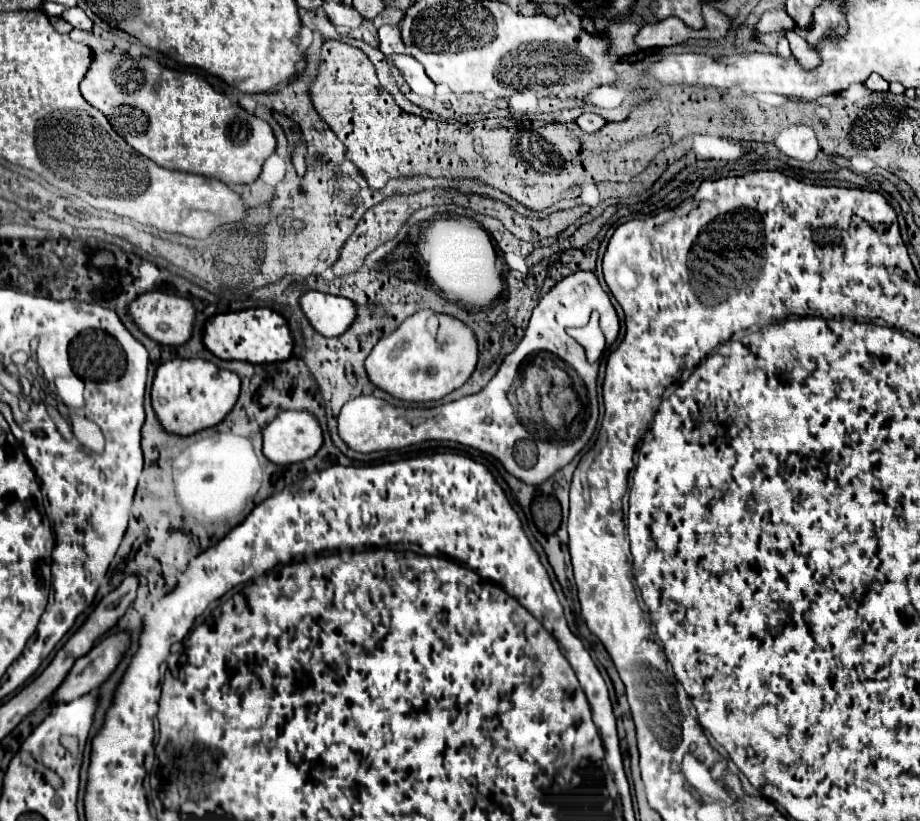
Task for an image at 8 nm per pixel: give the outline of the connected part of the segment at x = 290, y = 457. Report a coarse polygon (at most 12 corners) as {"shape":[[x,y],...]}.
{"shape":[[284,410],[264,428],[274,464],[312,458],[322,430],[310,412]]}

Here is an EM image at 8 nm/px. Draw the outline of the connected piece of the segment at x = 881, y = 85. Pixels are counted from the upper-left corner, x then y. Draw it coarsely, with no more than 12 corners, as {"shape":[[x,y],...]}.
{"shape":[[870,74],[864,84],[874,92],[886,92],[888,82]]}

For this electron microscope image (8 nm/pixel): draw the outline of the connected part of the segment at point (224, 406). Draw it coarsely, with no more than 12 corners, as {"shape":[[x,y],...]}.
{"shape":[[206,360],[158,366],[152,408],[168,434],[216,426],[240,378]]}

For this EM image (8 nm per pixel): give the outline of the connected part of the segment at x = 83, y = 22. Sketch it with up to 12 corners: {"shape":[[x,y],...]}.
{"shape":[[68,8],[62,14],[74,28],[92,29],[92,20],[78,8]]}

